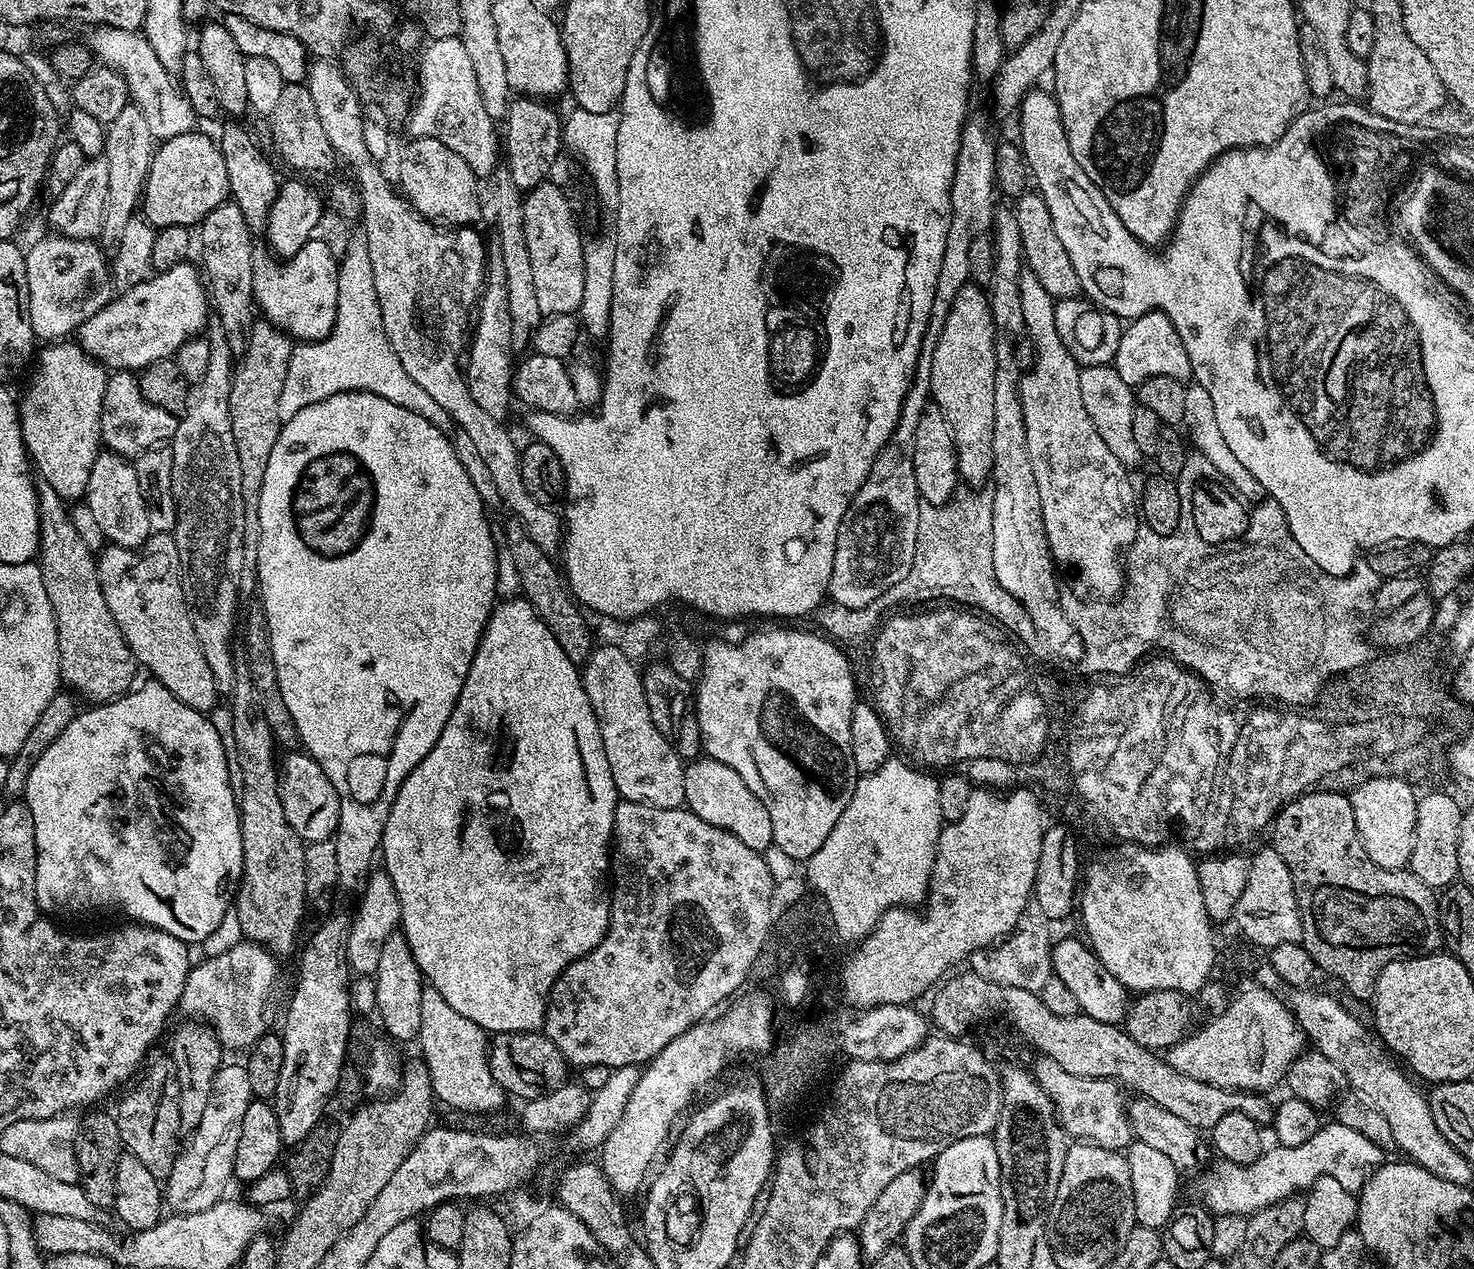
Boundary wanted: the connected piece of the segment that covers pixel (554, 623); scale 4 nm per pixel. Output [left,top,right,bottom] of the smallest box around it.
[504,522,594,664]

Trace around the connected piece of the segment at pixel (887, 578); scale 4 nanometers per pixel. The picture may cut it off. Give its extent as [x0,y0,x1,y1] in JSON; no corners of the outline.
[828,110,998,608]

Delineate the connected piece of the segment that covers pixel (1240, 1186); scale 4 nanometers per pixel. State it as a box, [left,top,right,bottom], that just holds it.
[1200,1122,1386,1218]

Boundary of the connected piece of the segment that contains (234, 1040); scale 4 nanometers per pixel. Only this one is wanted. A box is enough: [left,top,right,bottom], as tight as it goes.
[179,939,280,1049]

